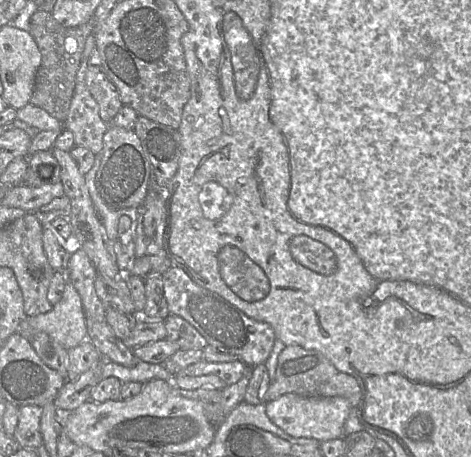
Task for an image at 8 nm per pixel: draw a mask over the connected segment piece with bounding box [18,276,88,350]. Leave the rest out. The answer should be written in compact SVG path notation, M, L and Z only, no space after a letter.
M67 276L65 289L59 302L53 305L52 309L47 313L27 317L20 324L18 331L18 333L28 337L37 332L48 334L67 350L76 347L87 339L88 335L82 301L77 290L72 283L67 280Z

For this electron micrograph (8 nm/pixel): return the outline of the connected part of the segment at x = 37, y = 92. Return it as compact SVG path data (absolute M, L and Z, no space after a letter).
M38 9L30 18L28 32L40 51L41 64L36 74L34 91L29 103L42 108L62 123L66 121L70 110L86 40L94 33L95 28L94 16L88 22L73 28L62 26L54 19L52 13L44 10Z

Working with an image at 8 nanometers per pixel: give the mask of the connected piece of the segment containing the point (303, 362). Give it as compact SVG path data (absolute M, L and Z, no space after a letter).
M299 345L285 346L279 354L275 378L266 393L266 401L272 401L288 393L303 397L343 397L353 408L360 407L363 397L362 385L356 378L338 370L320 352Z

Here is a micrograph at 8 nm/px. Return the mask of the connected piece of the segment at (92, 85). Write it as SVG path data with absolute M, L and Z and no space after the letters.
M88 66L85 84L99 105L101 119L110 123L124 105L117 87L105 74L102 66Z

